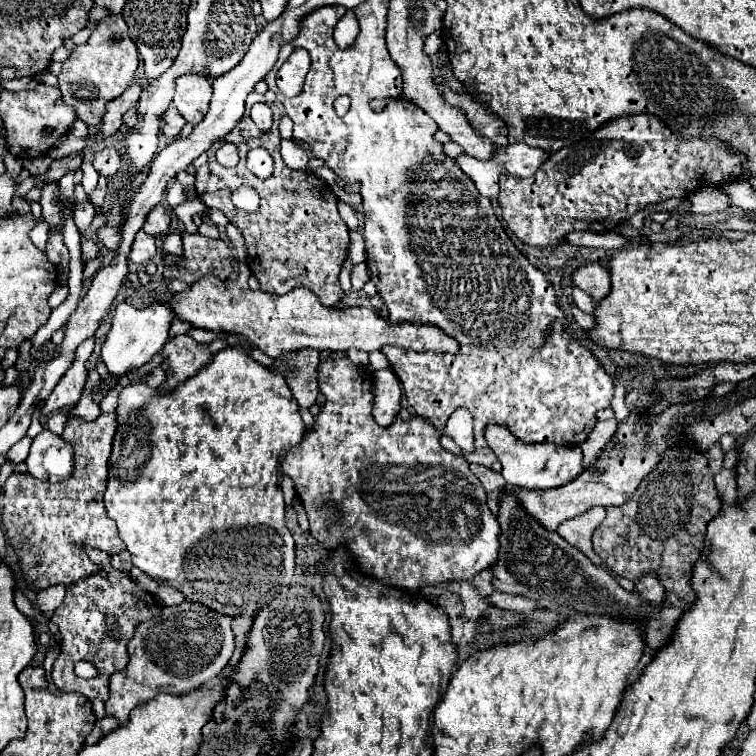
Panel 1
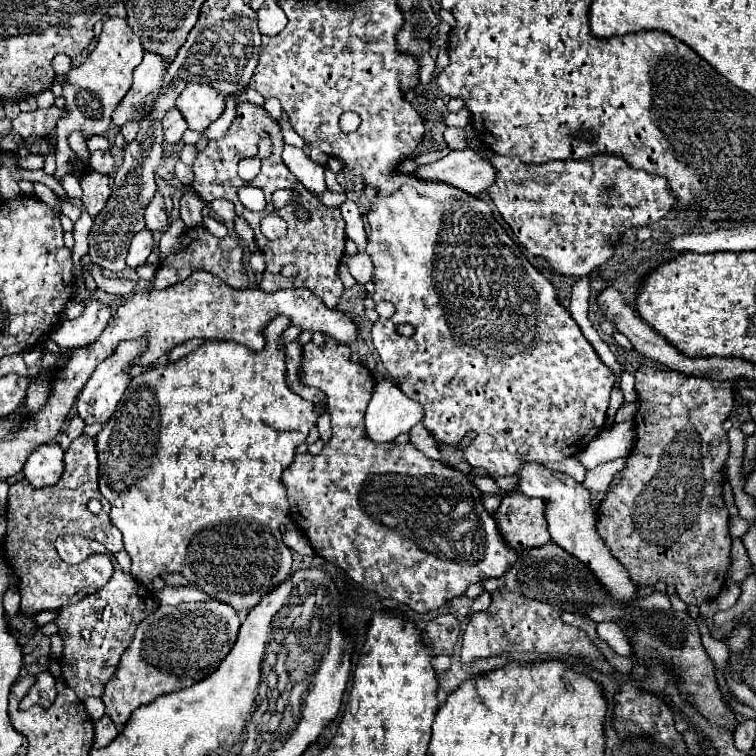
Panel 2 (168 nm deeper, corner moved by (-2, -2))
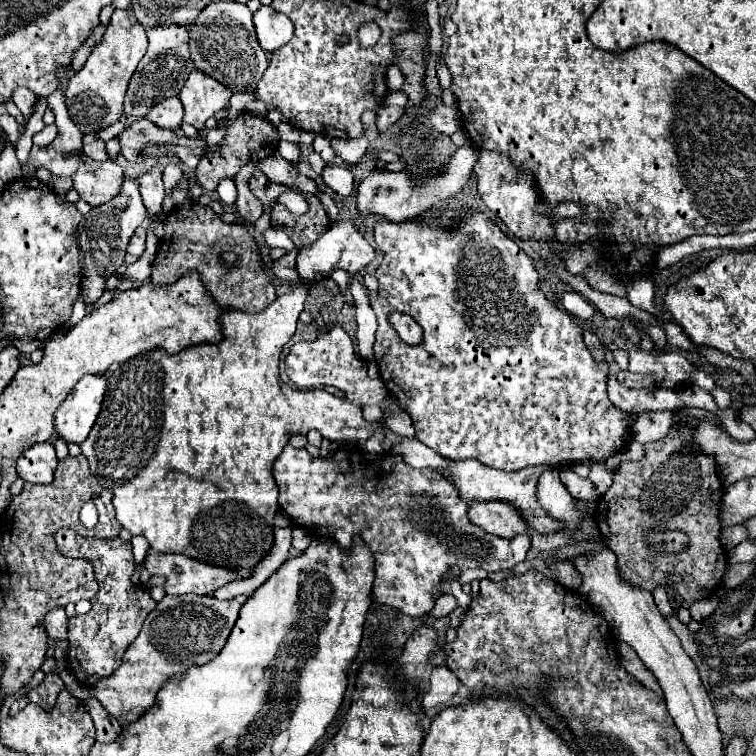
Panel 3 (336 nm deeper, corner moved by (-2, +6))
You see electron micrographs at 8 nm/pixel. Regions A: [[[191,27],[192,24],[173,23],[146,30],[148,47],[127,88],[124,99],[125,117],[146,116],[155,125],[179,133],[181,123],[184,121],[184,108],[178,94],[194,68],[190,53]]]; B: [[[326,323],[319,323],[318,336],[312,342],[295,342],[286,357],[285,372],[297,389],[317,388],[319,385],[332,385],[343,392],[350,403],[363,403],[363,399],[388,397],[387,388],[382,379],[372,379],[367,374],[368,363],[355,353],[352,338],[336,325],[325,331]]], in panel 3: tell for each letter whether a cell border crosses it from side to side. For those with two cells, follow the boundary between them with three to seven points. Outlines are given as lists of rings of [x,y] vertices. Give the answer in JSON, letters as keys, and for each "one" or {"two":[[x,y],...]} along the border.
{"A":{"two":[[177,96],[168,96],[158,100],[148,110],[146,116]]},"B":"one"}

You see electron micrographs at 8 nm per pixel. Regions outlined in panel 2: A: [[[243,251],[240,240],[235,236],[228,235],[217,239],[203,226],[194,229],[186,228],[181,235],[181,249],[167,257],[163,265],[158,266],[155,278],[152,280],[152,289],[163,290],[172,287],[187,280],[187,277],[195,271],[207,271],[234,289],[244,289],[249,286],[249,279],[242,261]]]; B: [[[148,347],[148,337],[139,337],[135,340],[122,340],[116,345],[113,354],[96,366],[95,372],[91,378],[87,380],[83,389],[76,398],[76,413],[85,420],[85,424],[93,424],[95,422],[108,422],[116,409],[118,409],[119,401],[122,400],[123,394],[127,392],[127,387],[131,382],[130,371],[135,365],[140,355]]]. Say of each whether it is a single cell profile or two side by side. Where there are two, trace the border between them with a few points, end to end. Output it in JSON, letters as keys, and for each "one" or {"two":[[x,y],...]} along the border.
{"A":"one","B":"one"}

